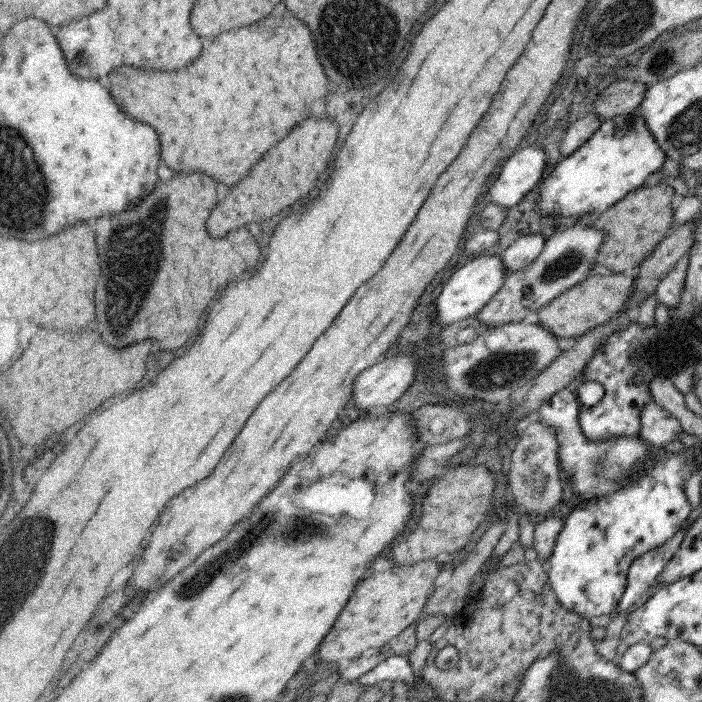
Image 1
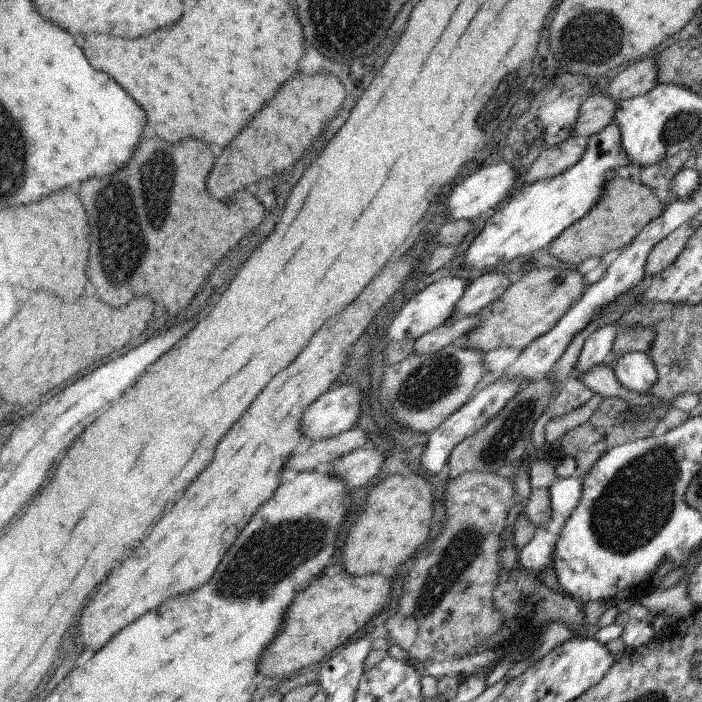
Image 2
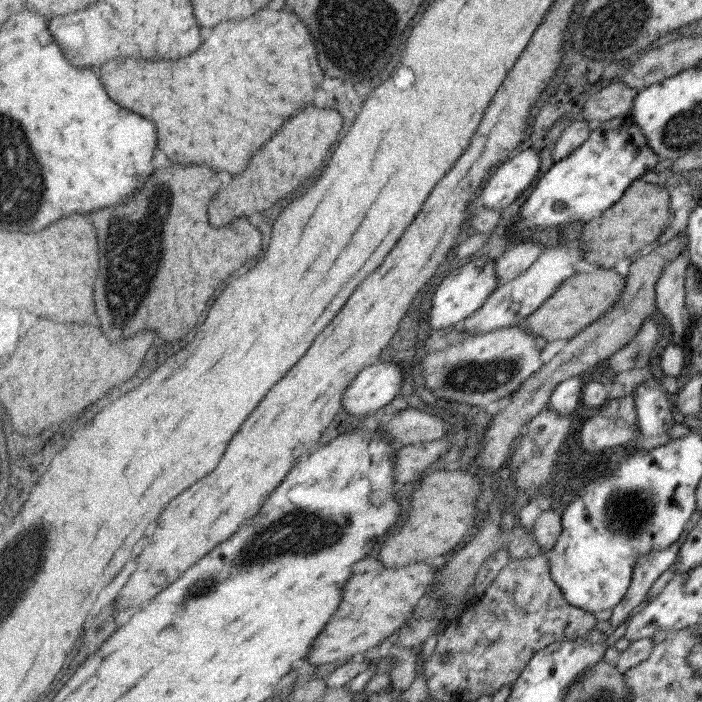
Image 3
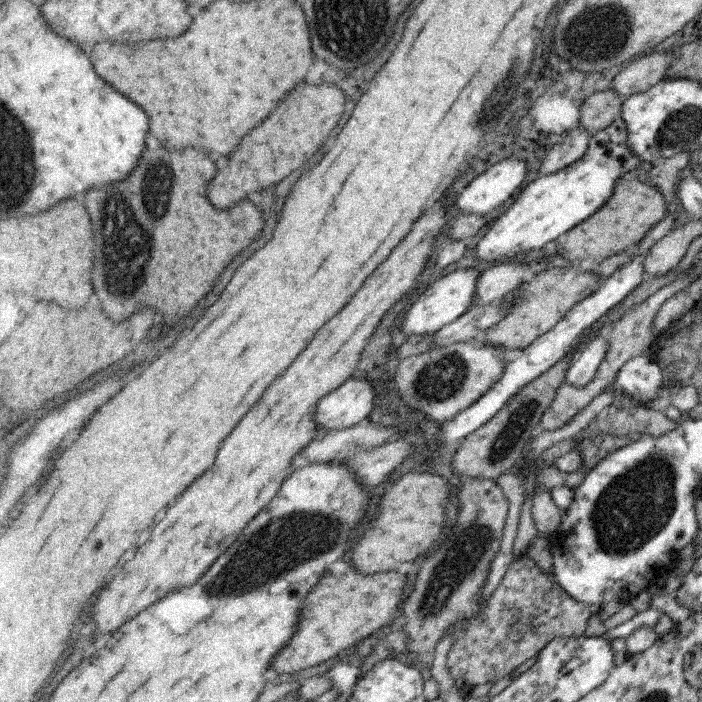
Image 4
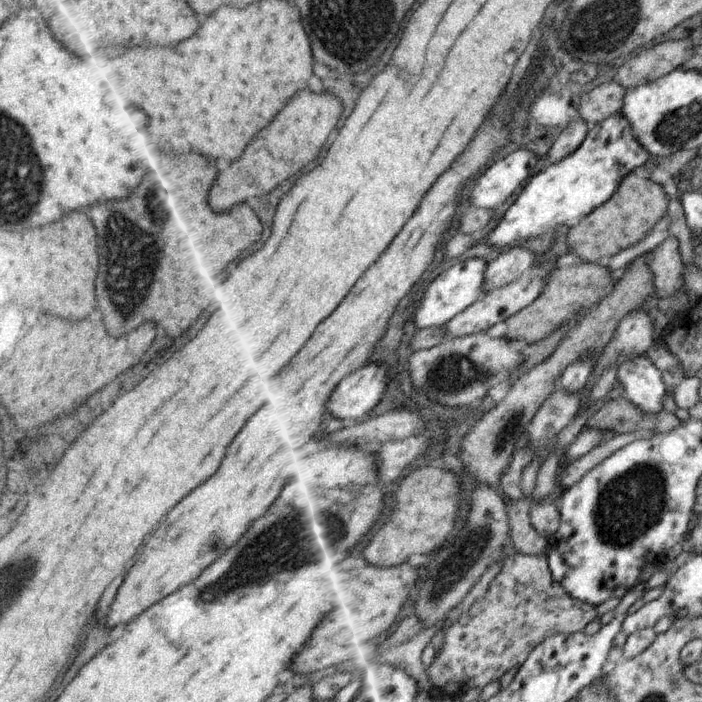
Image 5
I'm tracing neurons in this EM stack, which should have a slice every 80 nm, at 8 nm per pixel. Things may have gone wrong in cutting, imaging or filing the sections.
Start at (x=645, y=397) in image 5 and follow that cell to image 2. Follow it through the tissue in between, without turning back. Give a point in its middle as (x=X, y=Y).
(x=637, y=371)

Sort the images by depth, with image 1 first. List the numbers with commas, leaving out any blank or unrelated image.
1, 3, 5, 4, 2

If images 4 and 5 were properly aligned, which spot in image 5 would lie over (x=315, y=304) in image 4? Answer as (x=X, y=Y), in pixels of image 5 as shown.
(x=313, y=300)

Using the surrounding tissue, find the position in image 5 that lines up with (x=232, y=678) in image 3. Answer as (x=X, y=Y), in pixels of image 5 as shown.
(x=234, y=682)

